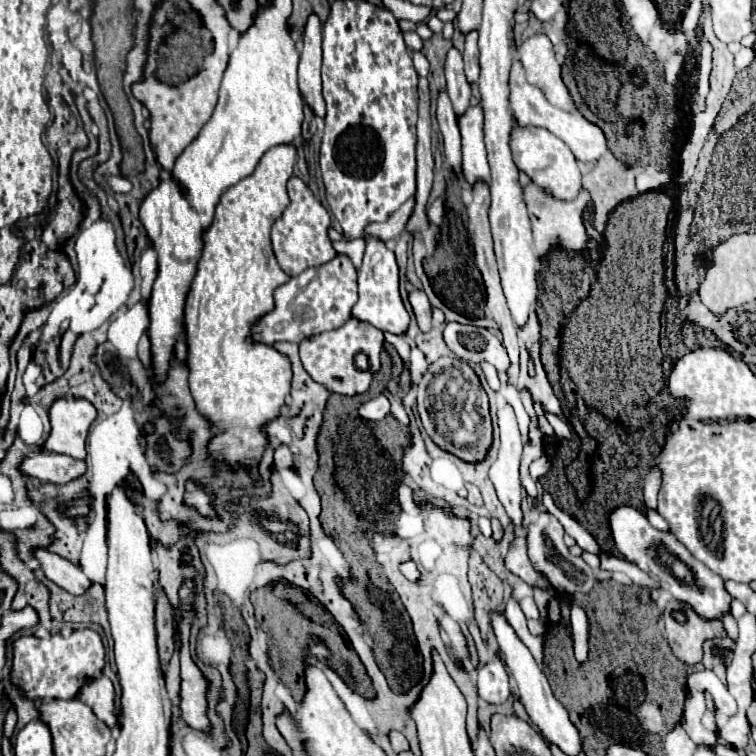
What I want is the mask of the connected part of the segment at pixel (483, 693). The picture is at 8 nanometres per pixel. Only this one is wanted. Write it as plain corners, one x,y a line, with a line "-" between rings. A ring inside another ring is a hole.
492,660
478,670
478,696
490,704
502,704
508,700
510,684
502,660

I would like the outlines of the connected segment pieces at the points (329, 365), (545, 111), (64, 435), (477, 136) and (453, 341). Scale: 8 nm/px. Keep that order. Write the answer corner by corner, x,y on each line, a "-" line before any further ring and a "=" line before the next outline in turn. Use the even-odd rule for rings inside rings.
350,318
344,326
322,332
314,338
304,338
300,342
300,360
306,368
306,372
312,376
314,382
322,384
328,388
328,392
342,394
342,396
356,396
364,394
370,384
374,374
380,370
380,352
384,346
384,334
378,328
372,328
372,324
-
358,352
364,352
370,358
370,370
362,372
354,366
354,356
=
516,59
512,62
512,70
510,70
510,108
512,108
512,116
518,120
520,126
542,126
548,128
552,134
556,134
560,140
564,140
568,144
568,148
572,150
572,154
582,160
582,162
592,162
598,158
598,144
600,140
596,138
596,125
588,122
580,113
576,105
572,110
562,110
554,104
550,104
546,100
546,96
542,94
542,90
538,90
536,86
528,84
526,76
524,76
524,68
520,64
520,60
=
60,398
50,408
52,434
44,442
44,450
54,450
72,458
86,458
88,428
98,416
88,400
=
482,106
468,108
464,116
458,118
458,128
462,134
462,168
464,176
468,176
468,182
474,184
476,180
484,180
484,160
486,160
486,148
484,148
484,110
=
448,322
444,328
444,340
446,346
468,364
480,364
482,360
486,360
498,372
506,372
510,366
504,346
486,328

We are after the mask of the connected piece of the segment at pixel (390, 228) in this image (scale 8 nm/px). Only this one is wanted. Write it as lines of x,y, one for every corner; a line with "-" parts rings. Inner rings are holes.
410,198
408,202
404,202
386,222
380,222
380,224
368,224
366,230
364,230
364,236
374,236
382,242
388,242
392,238
398,238
404,230
406,230
406,222
408,218
412,216
414,212
414,204
416,200

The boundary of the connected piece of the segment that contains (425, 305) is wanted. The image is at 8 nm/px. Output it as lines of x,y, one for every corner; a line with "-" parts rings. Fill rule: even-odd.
412,290
408,298
410,298
410,304
414,308
420,330
430,332
430,328
432,328
432,306
428,302
428,296
424,294
424,290

